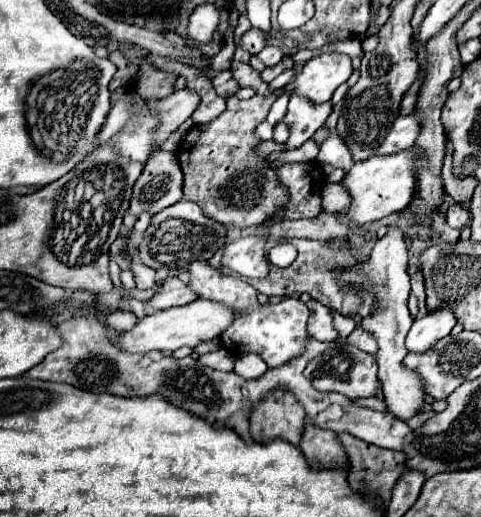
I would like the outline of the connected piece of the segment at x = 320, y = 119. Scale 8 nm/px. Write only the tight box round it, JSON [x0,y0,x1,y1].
[280,93,332,151]

